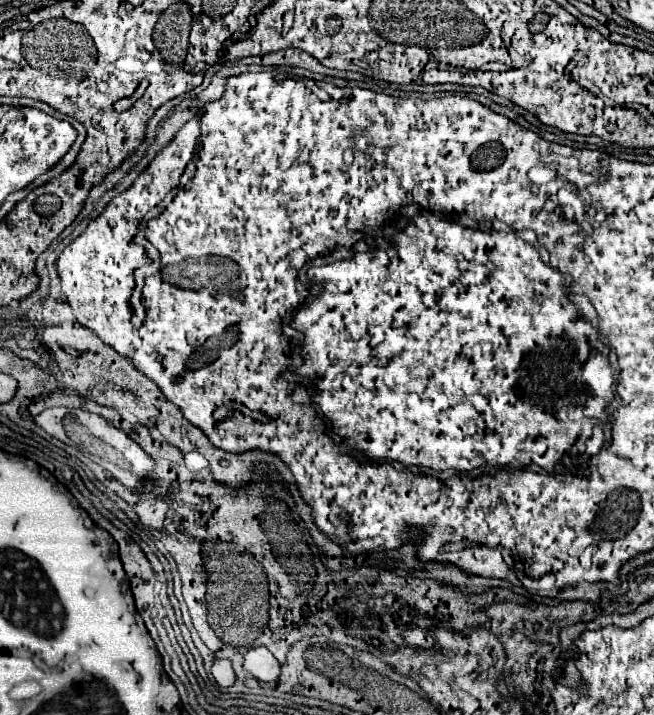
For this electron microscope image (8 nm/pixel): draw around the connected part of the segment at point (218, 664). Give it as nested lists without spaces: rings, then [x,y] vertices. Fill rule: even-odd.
[[[215,659],[213,667],[211,667],[211,673],[213,673],[213,677],[215,677],[215,681],[221,689],[227,689],[227,687],[235,685],[235,681],[237,681],[233,665],[231,665],[229,659]]]

